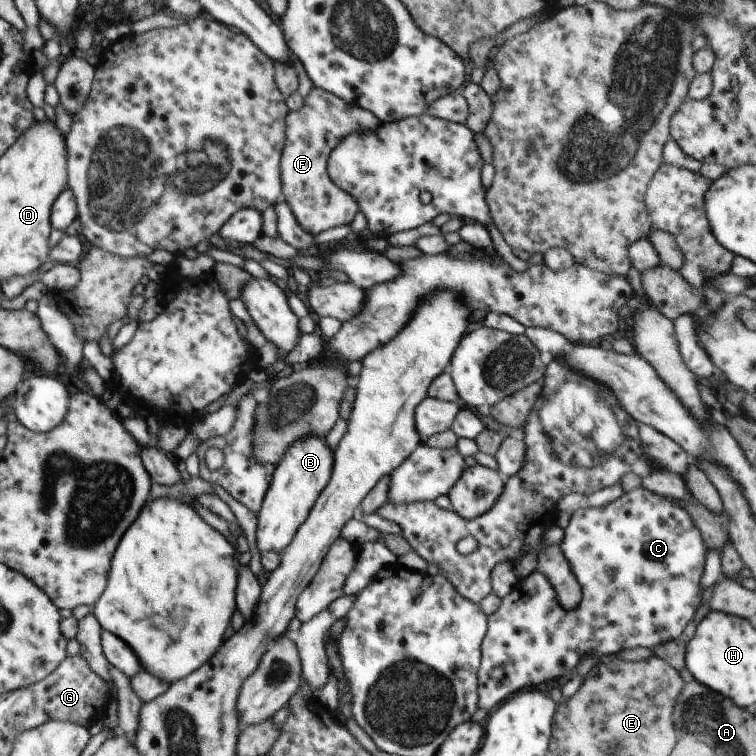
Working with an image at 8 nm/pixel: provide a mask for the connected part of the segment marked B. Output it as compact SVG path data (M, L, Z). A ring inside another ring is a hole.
M306 436L290 444L280 458L275 459L274 465L268 492L257 514L256 544L261 553L276 552L280 555L292 542L298 528L306 522L310 510L330 482L334 468L334 450L326 444L326 438Z

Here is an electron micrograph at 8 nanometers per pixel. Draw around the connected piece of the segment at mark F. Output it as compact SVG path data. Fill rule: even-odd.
M313 87L303 100L302 108L290 111L286 116L286 144L284 144L280 159L282 198L290 206L290 210L294 213L298 224L314 236L318 236L318 234L322 234L322 232L331 228L350 225L359 211L356 200L348 192L338 188L330 178L327 172L328 157L344 136L348 136L352 132L376 130L381 122L369 110L364 110L355 104L348 105L347 102L344 102L342 98L338 98L335 94Z

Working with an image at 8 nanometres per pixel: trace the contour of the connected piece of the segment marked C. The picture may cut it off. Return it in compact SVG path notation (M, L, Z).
M640 487L606 506L575 510L559 547L580 584L582 602L576 608L564 610L548 578L535 570L521 578L516 588L503 599L500 608L487 616L478 670L478 708L488 714L520 691L559 682L565 671L577 668L580 660L587 656L606 660L615 658L622 648L631 650L644 646L651 649L680 639L680 634L702 605L700 578L709 549L690 514L676 499Z

